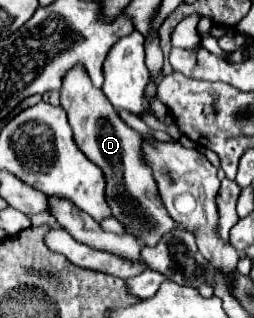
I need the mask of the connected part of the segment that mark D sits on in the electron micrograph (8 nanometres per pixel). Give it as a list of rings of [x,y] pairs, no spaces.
[[[82,64],[72,66],[64,74],[60,86],[60,106],[68,114],[68,122],[78,148],[102,168],[106,176],[106,198],[110,200],[112,216],[116,216],[126,226],[126,232],[142,240],[144,246],[154,246],[160,236],[164,236],[172,228],[178,228],[178,224],[170,220],[158,196],[152,168],[146,164],[142,154],[142,136],[128,124],[124,124],[106,94],[100,88],[92,86],[92,80]]]

